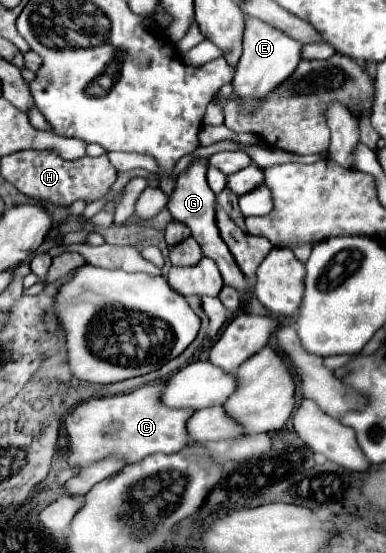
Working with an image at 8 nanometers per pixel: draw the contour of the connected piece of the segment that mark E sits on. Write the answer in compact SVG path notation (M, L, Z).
M245 17L245 33L243 33L243 55L237 63L237 71L233 77L233 91L245 101L245 109L257 105L261 97L277 89L281 81L285 81L301 61L303 43L289 37L281 29L275 29L255 17Z

